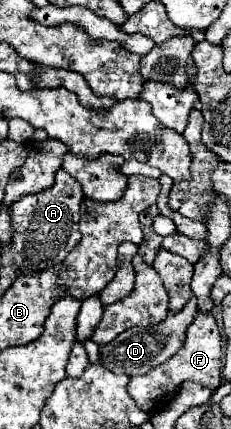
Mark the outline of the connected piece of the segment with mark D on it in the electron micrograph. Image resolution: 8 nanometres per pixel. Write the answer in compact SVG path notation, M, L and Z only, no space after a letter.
M191 297L189 303L183 307L183 311L169 313L161 323L151 325L151 327L137 327L137 329L123 331L119 337L115 337L111 343L107 343L107 347L101 347L103 367L107 367L109 371L115 371L115 373L125 373L129 377L145 375L149 369L153 369L159 363L165 363L169 357L173 357L183 347L185 329L193 323L197 311L199 311L197 299Z

